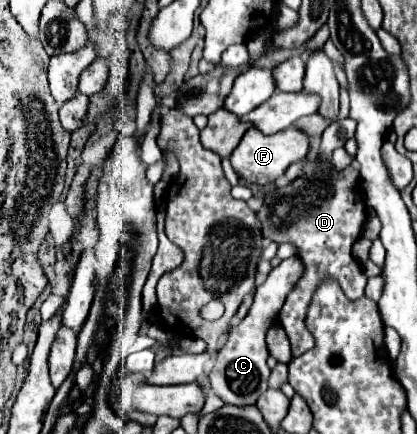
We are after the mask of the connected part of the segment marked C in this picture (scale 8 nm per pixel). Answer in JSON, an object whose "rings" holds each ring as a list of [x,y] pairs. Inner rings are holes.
{"rings":[[[298,257],[284,259],[278,267],[274,267],[268,273],[268,279],[256,289],[254,303],[248,311],[248,315],[230,329],[226,345],[218,351],[216,365],[210,371],[210,383],[218,397],[222,397],[224,403],[230,405],[254,405],[256,399],[268,389],[268,377],[270,369],[266,365],[268,349],[266,349],[266,333],[276,323],[278,311],[282,309],[282,303],[286,295],[290,293],[290,287],[298,283],[298,275],[302,275],[302,263]]]}

